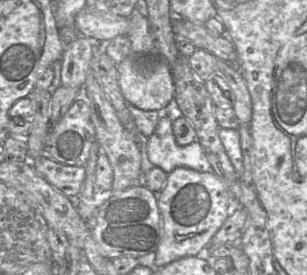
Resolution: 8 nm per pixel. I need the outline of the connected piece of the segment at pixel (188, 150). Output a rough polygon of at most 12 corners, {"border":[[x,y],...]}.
{"border":[[161,118],[145,153],[166,173],[213,168],[201,143],[177,144],[173,120]]}

